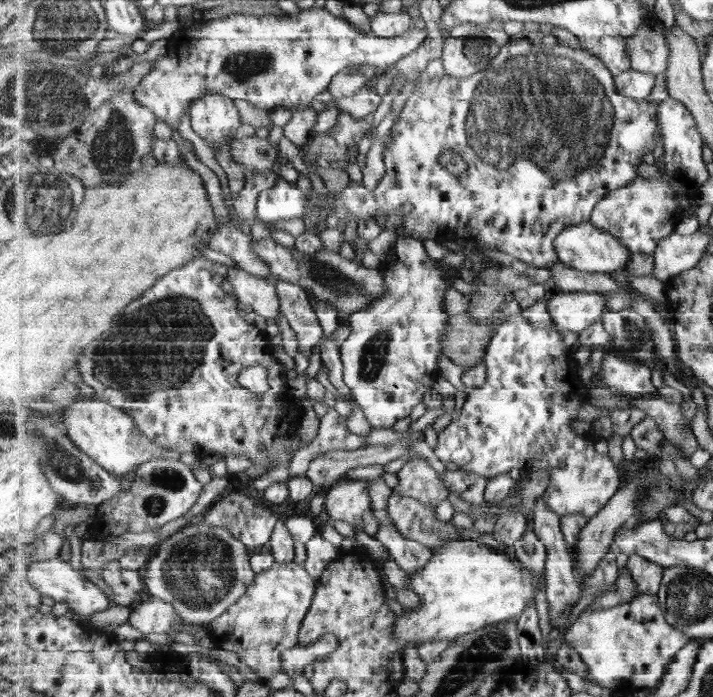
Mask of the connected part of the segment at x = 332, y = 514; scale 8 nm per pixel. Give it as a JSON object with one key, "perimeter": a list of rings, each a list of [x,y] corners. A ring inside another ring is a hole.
{"perimeter":[[[342,481],[325,489],[323,516],[333,523],[345,520],[351,526],[376,537],[381,522],[373,514],[373,500],[369,494],[369,481]]]}

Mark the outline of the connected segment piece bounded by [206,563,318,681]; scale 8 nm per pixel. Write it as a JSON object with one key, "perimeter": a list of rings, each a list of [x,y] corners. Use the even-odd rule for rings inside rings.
{"perimeter":[[[278,564],[256,574],[247,593],[225,614],[206,626],[208,636],[216,648],[235,652],[261,680],[269,680],[281,673],[281,652],[300,644],[298,636],[317,590],[317,581],[304,566]]]}

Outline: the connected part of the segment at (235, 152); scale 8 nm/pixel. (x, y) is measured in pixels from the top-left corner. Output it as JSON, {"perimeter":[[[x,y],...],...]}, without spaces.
{"perimeter":[[[238,137],[230,146],[231,160],[243,168],[244,174],[271,170],[277,162],[277,148],[267,137]]]}

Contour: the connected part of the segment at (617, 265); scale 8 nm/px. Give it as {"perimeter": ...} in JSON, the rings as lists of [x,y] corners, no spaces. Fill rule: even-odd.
{"perimeter":[[[581,223],[567,227],[555,237],[555,250],[559,261],[575,270],[591,273],[609,273],[611,270],[625,269],[631,260],[631,250],[613,234],[596,227],[593,223]]]}

